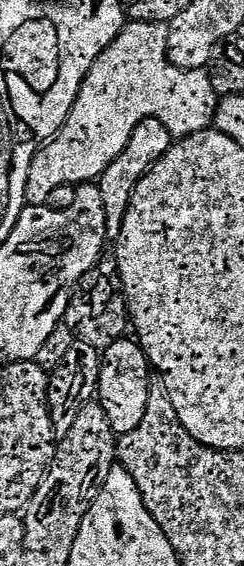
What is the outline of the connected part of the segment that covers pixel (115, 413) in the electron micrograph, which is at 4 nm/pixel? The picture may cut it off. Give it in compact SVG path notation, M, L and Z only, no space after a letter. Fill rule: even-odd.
M125 337L114 341L114 345L103 348L98 402L116 436L134 433L134 429L142 425L142 417L146 417L146 401L150 390L148 375L150 376L148 358L135 338Z

